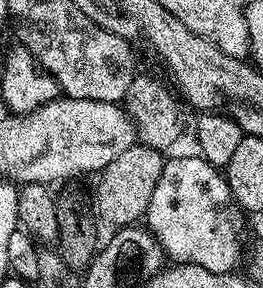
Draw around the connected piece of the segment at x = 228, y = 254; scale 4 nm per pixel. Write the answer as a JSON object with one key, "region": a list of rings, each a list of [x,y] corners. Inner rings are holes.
{"region":[[[169,157],[162,168],[162,176],[158,176],[158,184],[154,188],[154,196],[150,196],[150,204],[146,215],[147,229],[160,241],[160,247],[173,263],[185,266],[206,268],[206,272],[230,272],[237,269],[236,261],[240,258],[240,238],[232,227],[232,214],[228,206],[233,205],[232,193],[228,187],[228,179],[217,167],[211,166],[205,158]]]}

